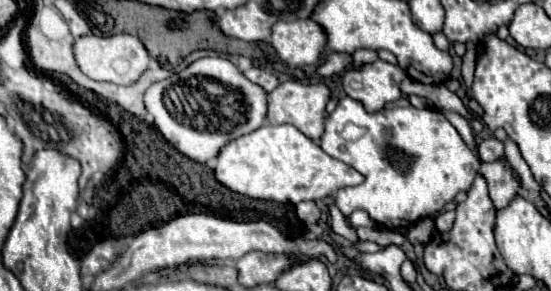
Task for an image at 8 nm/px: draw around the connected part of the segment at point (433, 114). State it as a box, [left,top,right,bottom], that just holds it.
[320,97,480,229]

